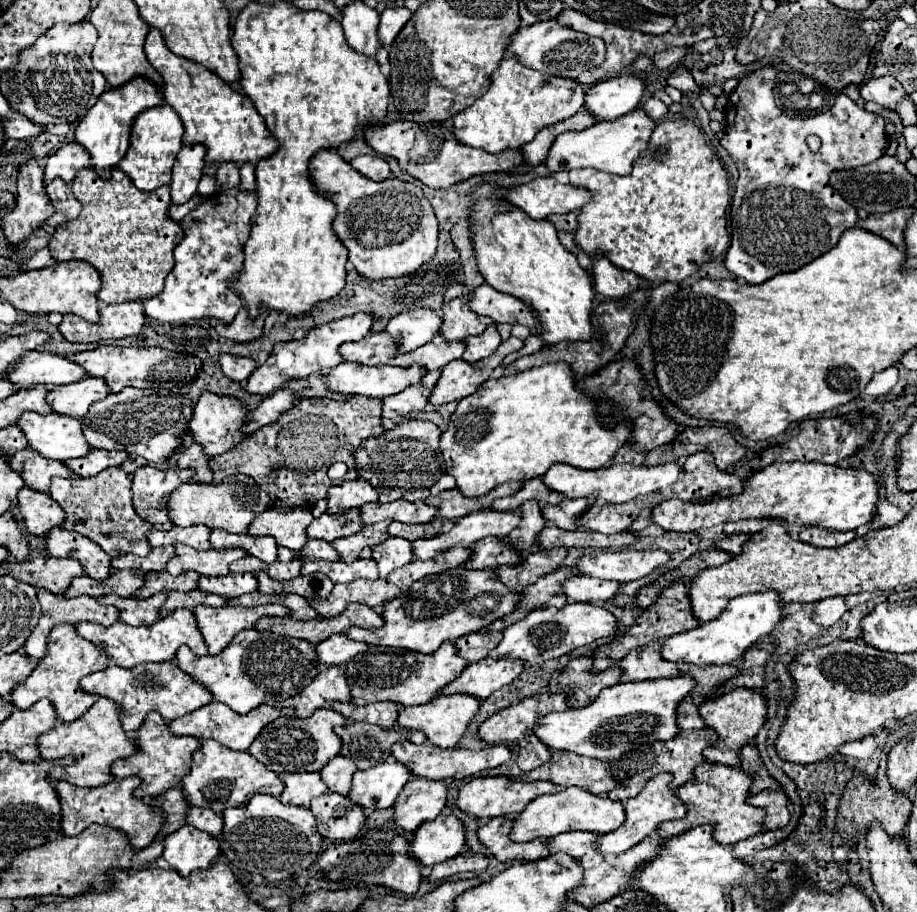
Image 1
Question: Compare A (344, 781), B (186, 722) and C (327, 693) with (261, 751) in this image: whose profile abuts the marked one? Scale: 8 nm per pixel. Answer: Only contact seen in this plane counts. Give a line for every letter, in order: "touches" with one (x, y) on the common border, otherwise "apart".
A: touches (328, 763)
B: touches (261, 730)
C: touches (310, 715)

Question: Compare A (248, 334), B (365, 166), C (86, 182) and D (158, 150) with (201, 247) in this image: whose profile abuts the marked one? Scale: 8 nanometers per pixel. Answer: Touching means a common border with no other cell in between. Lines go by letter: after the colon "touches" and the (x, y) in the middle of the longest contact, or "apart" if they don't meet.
A: touches (230, 321)
B: apart
C: touches (173, 264)
D: apart

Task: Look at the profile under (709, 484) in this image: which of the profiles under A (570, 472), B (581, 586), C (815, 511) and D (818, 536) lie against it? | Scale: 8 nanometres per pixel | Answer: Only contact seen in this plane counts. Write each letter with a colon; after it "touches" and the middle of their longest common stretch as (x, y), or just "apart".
A: touches (679, 478)
B: apart
C: touches (713, 498)
D: apart

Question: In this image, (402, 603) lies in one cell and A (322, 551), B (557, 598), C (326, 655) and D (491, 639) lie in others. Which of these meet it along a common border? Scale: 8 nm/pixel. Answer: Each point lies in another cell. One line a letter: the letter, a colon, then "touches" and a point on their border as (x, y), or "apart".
A: apart
B: touches (515, 606)
C: touches (354, 639)
D: touches (469, 633)

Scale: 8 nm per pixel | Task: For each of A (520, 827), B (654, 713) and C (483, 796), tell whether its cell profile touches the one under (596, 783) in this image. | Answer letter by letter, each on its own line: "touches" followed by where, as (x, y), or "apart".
A: touches (584, 790)
B: touches (580, 755)
C: touches (536, 780)

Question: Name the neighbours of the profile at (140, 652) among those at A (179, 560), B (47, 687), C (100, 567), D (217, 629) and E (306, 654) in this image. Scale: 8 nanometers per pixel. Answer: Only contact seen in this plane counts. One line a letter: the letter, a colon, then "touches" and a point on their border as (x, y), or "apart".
A: apart
B: touches (93, 643)
C: apart
D: touches (199, 632)
E: touches (189, 649)

